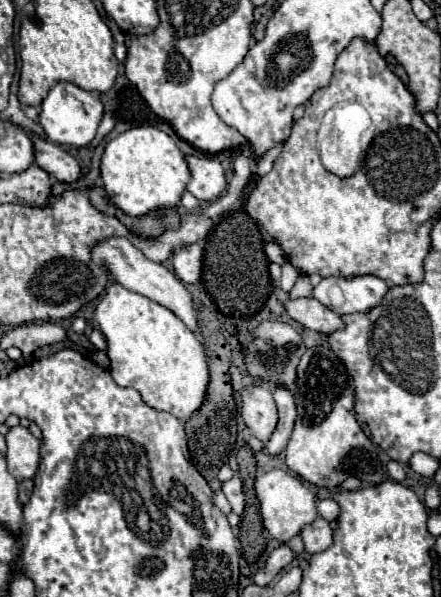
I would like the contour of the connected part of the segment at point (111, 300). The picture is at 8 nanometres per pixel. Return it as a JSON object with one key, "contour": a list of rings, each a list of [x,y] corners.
{"contour":[[[112,283],[94,311],[94,321],[100,325],[100,331],[106,337],[110,373],[120,387],[138,389],[142,393],[142,399],[150,407],[158,411],[168,411],[176,415],[180,421],[188,421],[190,415],[200,409],[208,387],[208,363],[206,363],[204,347],[196,339],[196,335],[170,309],[162,307],[160,303],[144,295],[124,289],[120,283]]]}

